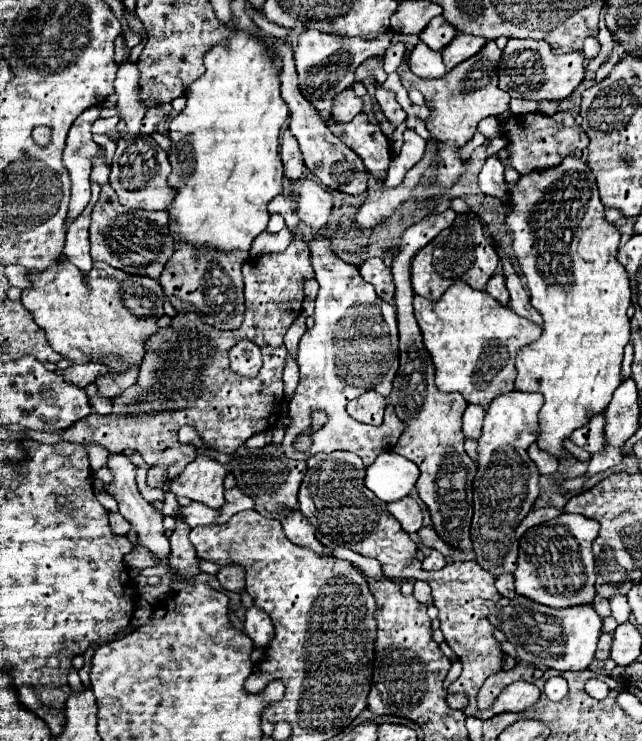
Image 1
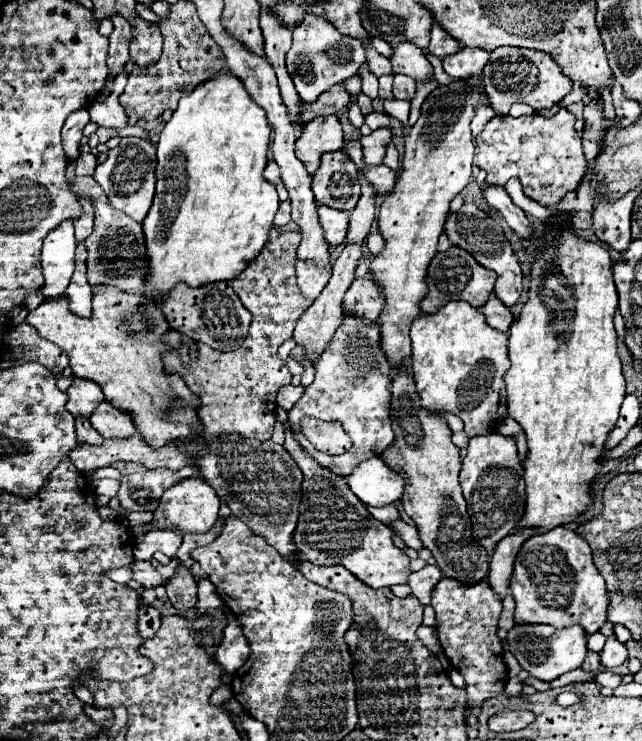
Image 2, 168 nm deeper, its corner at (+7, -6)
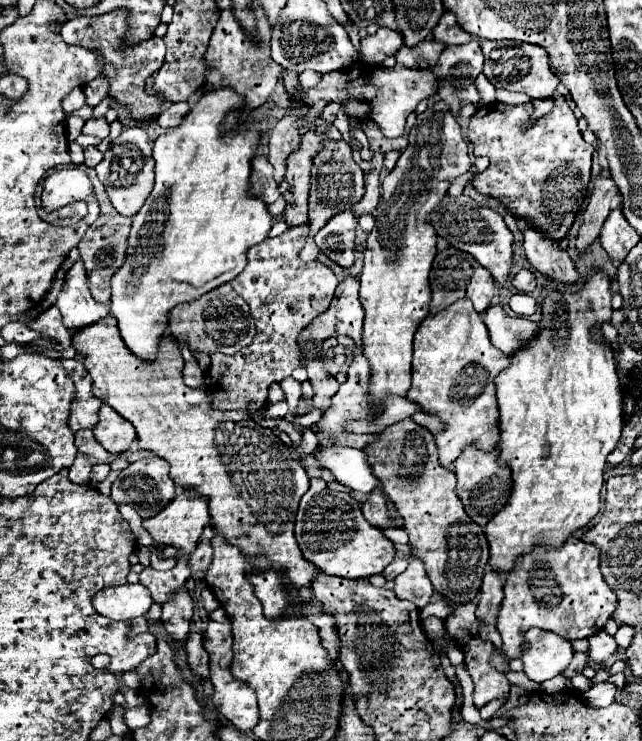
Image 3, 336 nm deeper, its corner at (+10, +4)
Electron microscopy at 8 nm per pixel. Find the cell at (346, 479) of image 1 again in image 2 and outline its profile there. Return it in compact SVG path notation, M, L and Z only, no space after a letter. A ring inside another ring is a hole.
M303 446L289 452L303 472L301 514L295 528L295 546L313 564L343 564L359 580L371 588L391 588L405 584L409 570L409 556L393 544L393 530L375 520L367 506L349 490L343 476L333 474L321 466Z

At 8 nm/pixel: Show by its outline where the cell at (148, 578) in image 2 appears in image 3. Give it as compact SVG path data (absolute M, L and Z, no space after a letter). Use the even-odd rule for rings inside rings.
M182 556L178 560L178 564L168 572L154 570L152 566L144 568L140 574L140 584L144 584L150 590L154 602L158 602L162 606L162 604L166 604L166 600L170 600L170 596L174 592L178 592L184 586L188 576L190 576L188 556Z

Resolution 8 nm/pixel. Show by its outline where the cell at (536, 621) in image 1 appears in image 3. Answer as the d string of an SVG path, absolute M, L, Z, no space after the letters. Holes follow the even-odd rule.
M532 628L526 632L526 640L522 644L522 662L524 672L536 684L542 684L558 674L562 674L574 652L568 640L562 640L554 632L542 632Z

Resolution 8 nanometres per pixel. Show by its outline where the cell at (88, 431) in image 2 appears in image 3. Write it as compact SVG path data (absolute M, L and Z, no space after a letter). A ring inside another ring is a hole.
M82 430L82 432L76 434L76 448L78 448L80 454L90 456L90 458L94 458L94 460L98 460L98 462L110 462L110 460L112 460L110 452L106 452L106 450L102 448L102 444L98 444L98 442L94 440L94 434L92 434L90 430Z

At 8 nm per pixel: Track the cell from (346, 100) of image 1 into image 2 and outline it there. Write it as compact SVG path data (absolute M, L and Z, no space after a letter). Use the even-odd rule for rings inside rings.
M331 116L315 118L307 122L301 136L295 142L297 158L307 166L307 172L313 174L319 166L319 158L323 152L335 152L343 148L343 124L341 120Z

